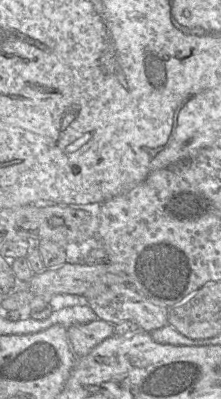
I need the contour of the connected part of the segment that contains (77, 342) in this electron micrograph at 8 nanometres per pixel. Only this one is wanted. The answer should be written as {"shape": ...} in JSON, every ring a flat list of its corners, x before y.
{"shape":[[97,319,85,324,75,324,66,328,67,339,76,358,83,357,111,337,114,332,113,324]]}

